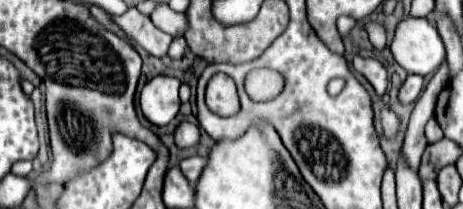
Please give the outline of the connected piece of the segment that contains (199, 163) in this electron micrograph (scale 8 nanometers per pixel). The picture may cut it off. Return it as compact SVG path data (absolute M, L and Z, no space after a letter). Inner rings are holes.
M192 156L192 158L182 160L182 162L180 162L180 168L182 168L182 172L186 174L188 182L190 182L190 184L196 184L198 178L200 178L200 174L202 174L202 170L206 168L206 164L208 164L206 158L202 158L202 156Z

